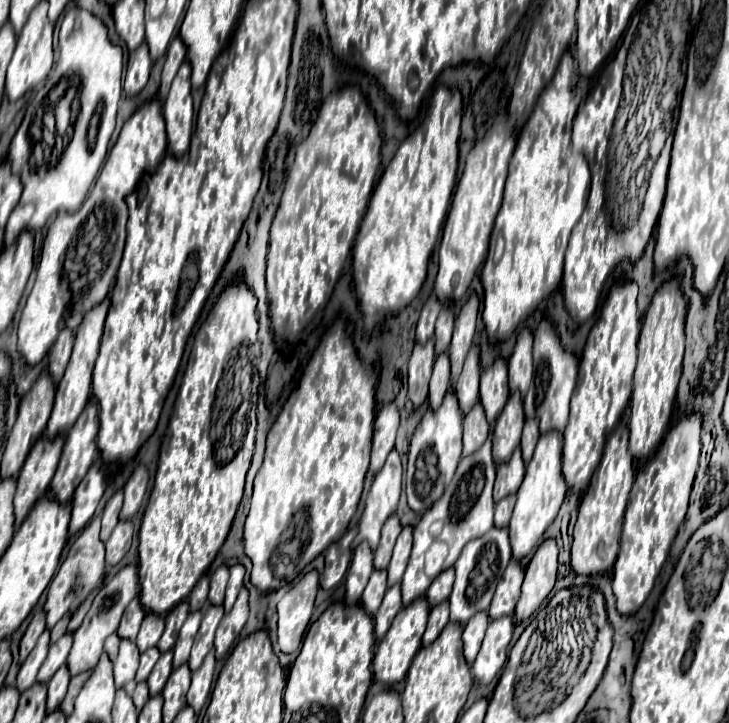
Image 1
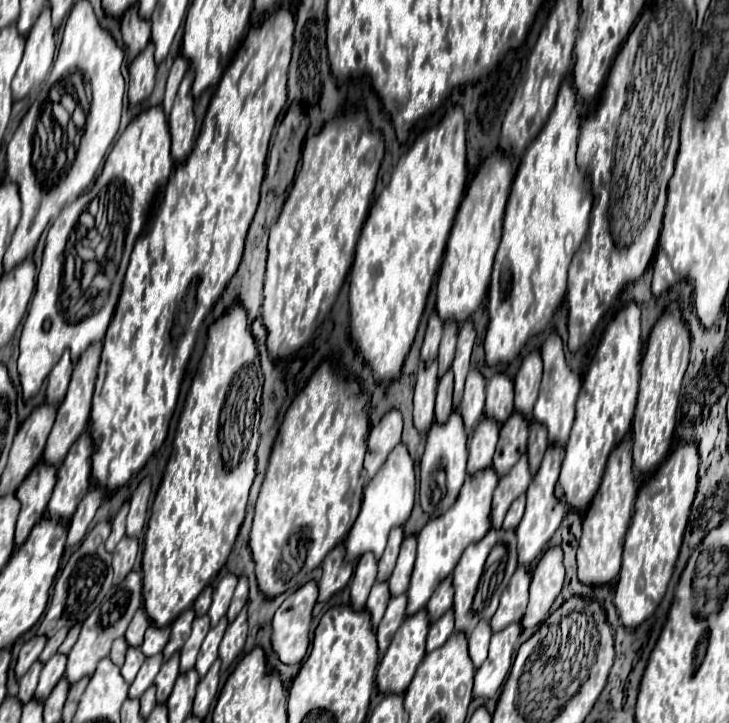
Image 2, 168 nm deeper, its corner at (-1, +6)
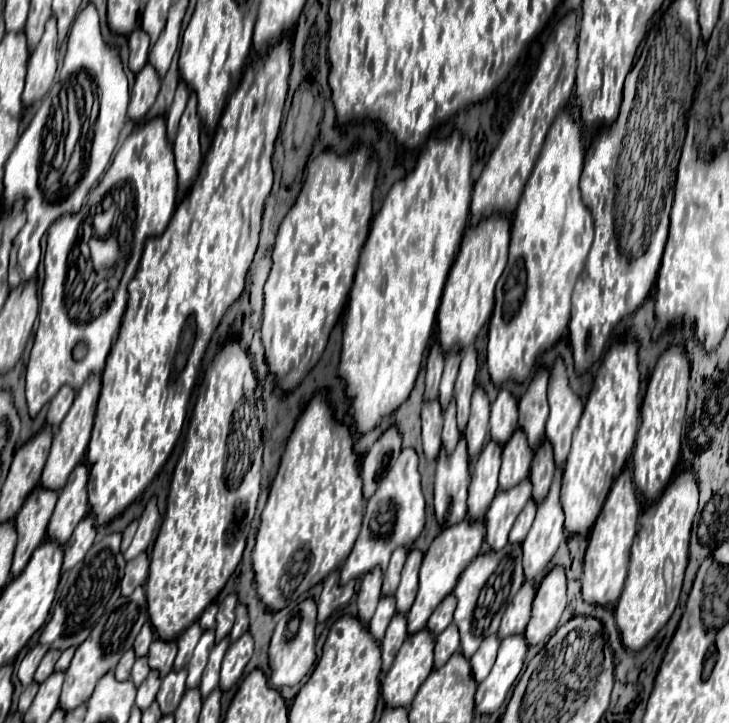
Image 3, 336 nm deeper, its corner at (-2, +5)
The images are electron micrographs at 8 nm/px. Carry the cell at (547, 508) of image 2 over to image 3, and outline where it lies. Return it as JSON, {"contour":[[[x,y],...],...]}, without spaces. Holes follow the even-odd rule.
{"contour":[[[555,471],[547,497],[537,505],[535,521],[523,541],[523,569],[525,577],[533,581],[551,561],[559,543],[565,539],[563,509],[559,505],[561,471]]]}

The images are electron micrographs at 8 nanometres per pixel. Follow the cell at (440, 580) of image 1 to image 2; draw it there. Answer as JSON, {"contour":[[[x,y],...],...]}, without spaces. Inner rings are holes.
{"contour":[[[446,578],[434,592],[434,596],[430,598],[430,604],[426,606],[430,622],[436,622],[442,614],[446,614],[452,608],[452,598],[454,598],[454,588],[452,588],[452,580]]]}

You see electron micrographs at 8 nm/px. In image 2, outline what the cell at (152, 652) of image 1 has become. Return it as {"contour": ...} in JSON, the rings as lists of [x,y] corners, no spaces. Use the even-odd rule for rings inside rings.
{"contour":[[[162,656],[146,658],[146,662],[142,664],[136,680],[130,686],[130,698],[140,698],[154,684],[154,678],[156,678],[160,666],[162,666]]]}

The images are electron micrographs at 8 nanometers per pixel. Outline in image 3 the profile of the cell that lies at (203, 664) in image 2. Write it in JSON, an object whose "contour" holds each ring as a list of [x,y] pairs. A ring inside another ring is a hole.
{"contour":[[[225,637],[223,641],[219,641],[213,647],[211,655],[209,655],[207,669],[203,671],[203,679],[201,679],[201,685],[199,685],[203,697],[207,697],[219,685],[219,667],[221,667],[221,661],[223,661],[223,655],[225,655],[227,647],[229,647],[229,637]]]}

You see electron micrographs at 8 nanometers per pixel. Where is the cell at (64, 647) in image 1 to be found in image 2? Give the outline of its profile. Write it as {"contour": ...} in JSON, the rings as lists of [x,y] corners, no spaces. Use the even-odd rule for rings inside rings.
{"contour":[[[54,654],[44,664],[42,674],[40,674],[40,682],[36,688],[36,700],[38,702],[44,702],[50,696],[50,692],[54,690],[58,680],[64,676],[64,670],[66,670],[66,656],[62,656],[62,654]]]}

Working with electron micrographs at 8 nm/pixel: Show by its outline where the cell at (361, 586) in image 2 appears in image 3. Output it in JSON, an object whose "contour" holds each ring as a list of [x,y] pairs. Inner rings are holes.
{"contour":[[[373,569],[361,579],[361,587],[357,593],[357,609],[359,609],[359,619],[367,625],[375,613],[377,601],[381,597],[381,569]]]}

